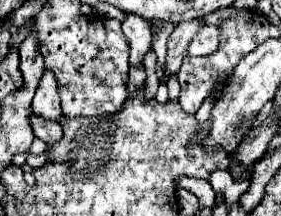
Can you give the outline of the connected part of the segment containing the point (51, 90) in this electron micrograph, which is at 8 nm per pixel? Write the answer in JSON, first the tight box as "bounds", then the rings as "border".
{"bounds":[32,71,62,121],"border":[[[48,71],[42,75],[40,85],[36,89],[36,95],[32,101],[32,113],[48,121],[58,121],[58,115],[62,115],[60,103],[58,103],[58,85]]]}

